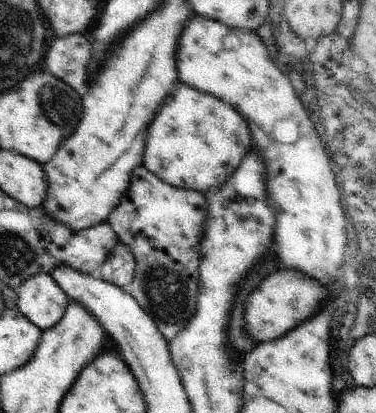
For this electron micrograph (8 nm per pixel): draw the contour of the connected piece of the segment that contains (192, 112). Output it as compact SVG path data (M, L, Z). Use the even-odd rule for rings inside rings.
M177 83L147 129L143 165L173 187L209 193L207 189L221 187L227 181L249 147L251 131L233 107L209 93Z

